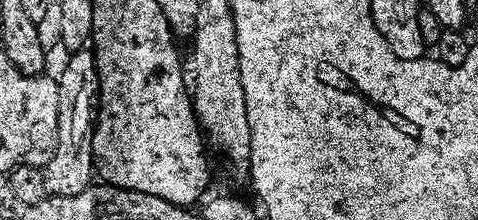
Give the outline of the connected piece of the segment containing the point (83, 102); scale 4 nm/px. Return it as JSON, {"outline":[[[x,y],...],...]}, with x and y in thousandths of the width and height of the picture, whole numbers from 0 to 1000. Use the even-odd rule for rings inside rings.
{"outline":[[[190,227],[153,232],[140,255],[134,309],[121,336],[126,455],[121,459],[121,586],[117,691],[92,755],[96,859],[103,886],[153,891],[197,832],[197,509],[209,441],[209,336],[201,309],[201,255]]]}

